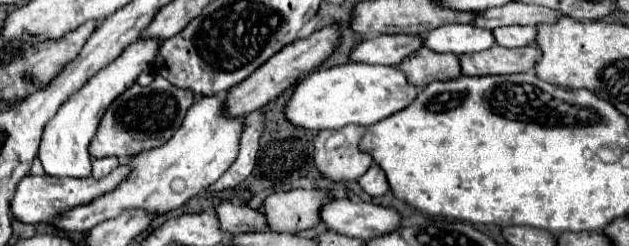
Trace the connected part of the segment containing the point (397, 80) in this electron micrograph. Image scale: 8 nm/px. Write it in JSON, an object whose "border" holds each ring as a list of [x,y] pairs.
{"border":[[[348,62],[332,68],[320,68],[308,74],[294,90],[286,114],[290,122],[306,130],[342,128],[346,124],[372,126],[402,108],[410,106],[418,96],[418,88],[408,82],[406,74],[398,66],[378,66]]]}

